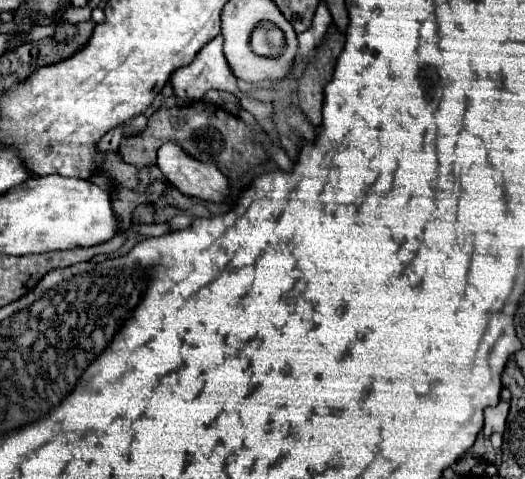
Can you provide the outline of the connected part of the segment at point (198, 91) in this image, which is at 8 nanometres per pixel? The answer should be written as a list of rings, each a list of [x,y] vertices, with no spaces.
[[[218,35],[200,49],[200,53],[190,65],[172,73],[170,81],[178,97],[188,97],[198,101],[210,89],[230,91],[230,93],[238,89],[236,77],[230,71],[230,65],[226,63],[222,45],[224,39]]]

